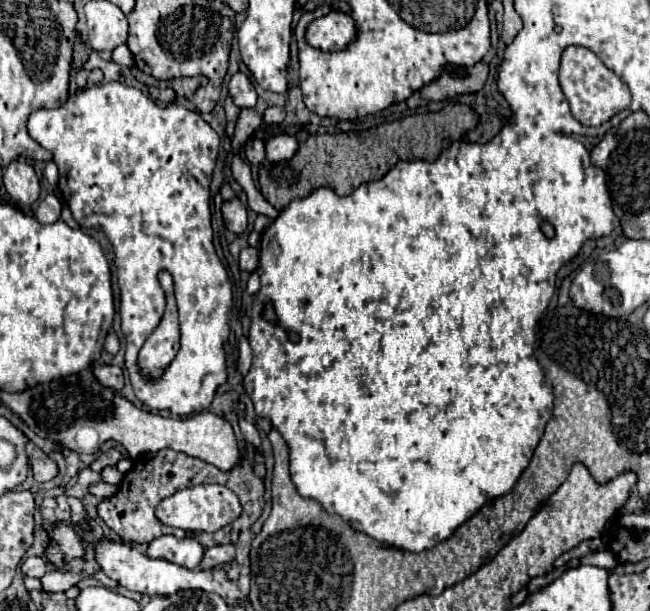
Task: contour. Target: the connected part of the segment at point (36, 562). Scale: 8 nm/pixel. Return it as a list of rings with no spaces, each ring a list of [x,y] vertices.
[[[33,556],[33,558],[27,558],[23,564],[21,564],[21,572],[23,576],[31,576],[31,578],[43,578],[45,572],[47,572],[47,562],[39,556]]]

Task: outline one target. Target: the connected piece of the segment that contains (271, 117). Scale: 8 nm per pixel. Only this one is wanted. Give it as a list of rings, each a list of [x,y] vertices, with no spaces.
[[[269,108],[265,114],[263,114],[263,120],[267,124],[281,124],[285,120],[285,110],[283,108]]]

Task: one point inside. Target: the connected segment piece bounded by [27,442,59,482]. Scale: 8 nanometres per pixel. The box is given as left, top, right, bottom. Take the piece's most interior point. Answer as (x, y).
(44, 468)

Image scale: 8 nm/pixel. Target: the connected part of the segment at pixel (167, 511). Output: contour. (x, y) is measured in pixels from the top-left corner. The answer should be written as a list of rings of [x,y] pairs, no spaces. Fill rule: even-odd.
[[[201,484],[201,486],[185,488],[169,498],[165,498],[155,508],[155,516],[163,524],[181,528],[181,530],[191,530],[191,532],[217,532],[219,528],[237,520],[239,514],[241,514],[241,506],[239,506],[237,494],[221,484]]]

